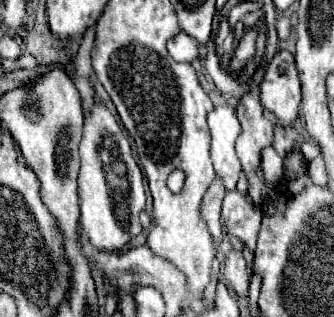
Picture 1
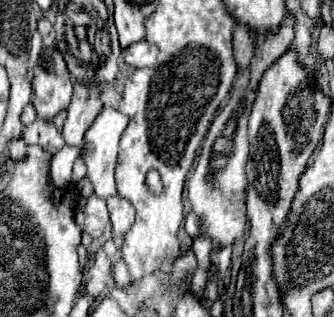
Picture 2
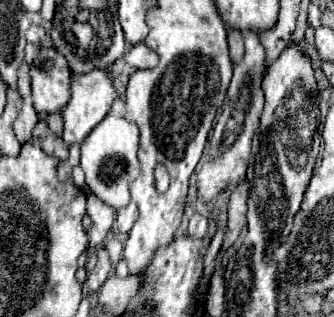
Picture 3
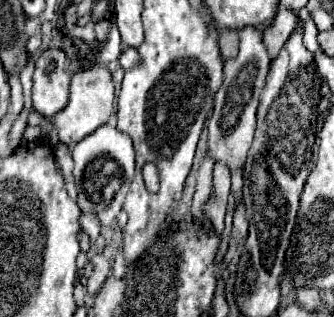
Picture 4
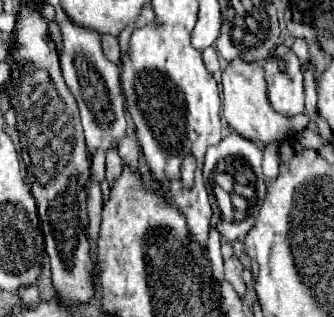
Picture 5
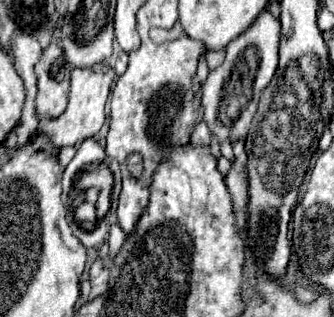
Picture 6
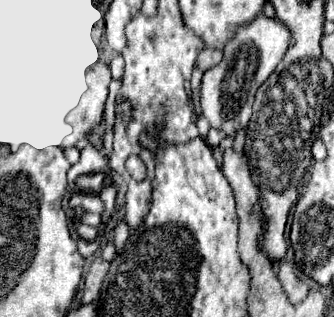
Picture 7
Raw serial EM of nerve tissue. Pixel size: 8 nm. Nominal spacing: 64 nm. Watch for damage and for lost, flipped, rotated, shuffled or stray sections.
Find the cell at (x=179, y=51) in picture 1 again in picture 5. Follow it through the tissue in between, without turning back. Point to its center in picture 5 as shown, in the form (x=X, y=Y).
(x=210, y=59)

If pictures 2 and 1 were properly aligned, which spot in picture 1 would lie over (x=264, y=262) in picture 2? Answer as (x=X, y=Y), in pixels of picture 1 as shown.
(x=69, y=263)

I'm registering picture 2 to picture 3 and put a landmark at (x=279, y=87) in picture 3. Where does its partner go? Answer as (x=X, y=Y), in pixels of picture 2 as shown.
(x=280, y=83)

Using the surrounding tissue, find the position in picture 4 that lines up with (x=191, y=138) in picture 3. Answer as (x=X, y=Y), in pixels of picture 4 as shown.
(x=185, y=139)

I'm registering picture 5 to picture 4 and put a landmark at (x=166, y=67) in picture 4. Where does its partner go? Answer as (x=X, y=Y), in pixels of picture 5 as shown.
(x=167, y=67)

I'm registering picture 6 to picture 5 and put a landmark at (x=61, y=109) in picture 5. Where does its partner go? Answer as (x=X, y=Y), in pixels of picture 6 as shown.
(x=274, y=112)

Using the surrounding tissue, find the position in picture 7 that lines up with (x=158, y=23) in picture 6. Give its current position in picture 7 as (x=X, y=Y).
(x=155, y=19)

